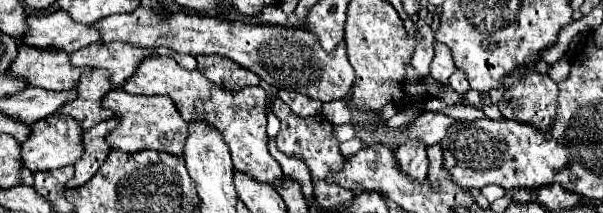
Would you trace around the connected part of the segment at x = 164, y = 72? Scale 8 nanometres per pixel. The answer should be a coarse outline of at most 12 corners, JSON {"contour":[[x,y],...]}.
{"contour":[[167,55],[123,85],[167,95],[185,121],[207,121],[237,171],[275,185],[257,85],[229,93]]}

